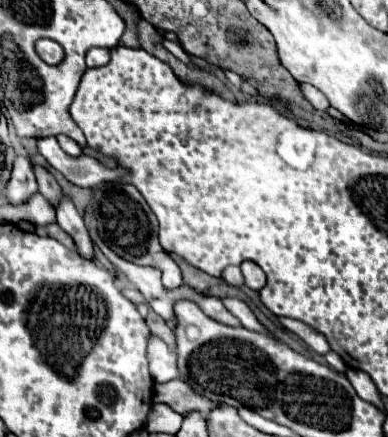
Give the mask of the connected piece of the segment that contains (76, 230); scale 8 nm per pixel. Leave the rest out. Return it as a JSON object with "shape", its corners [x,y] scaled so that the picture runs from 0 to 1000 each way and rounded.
{"shape":[[[157,442],[157,455],[147,465],[147,510],[157,515],[162,529],[173,529],[188,542],[188,551],[198,556],[198,579],[240,593],[240,556],[214,510],[214,497],[204,492],[188,460],[168,442]]]}

